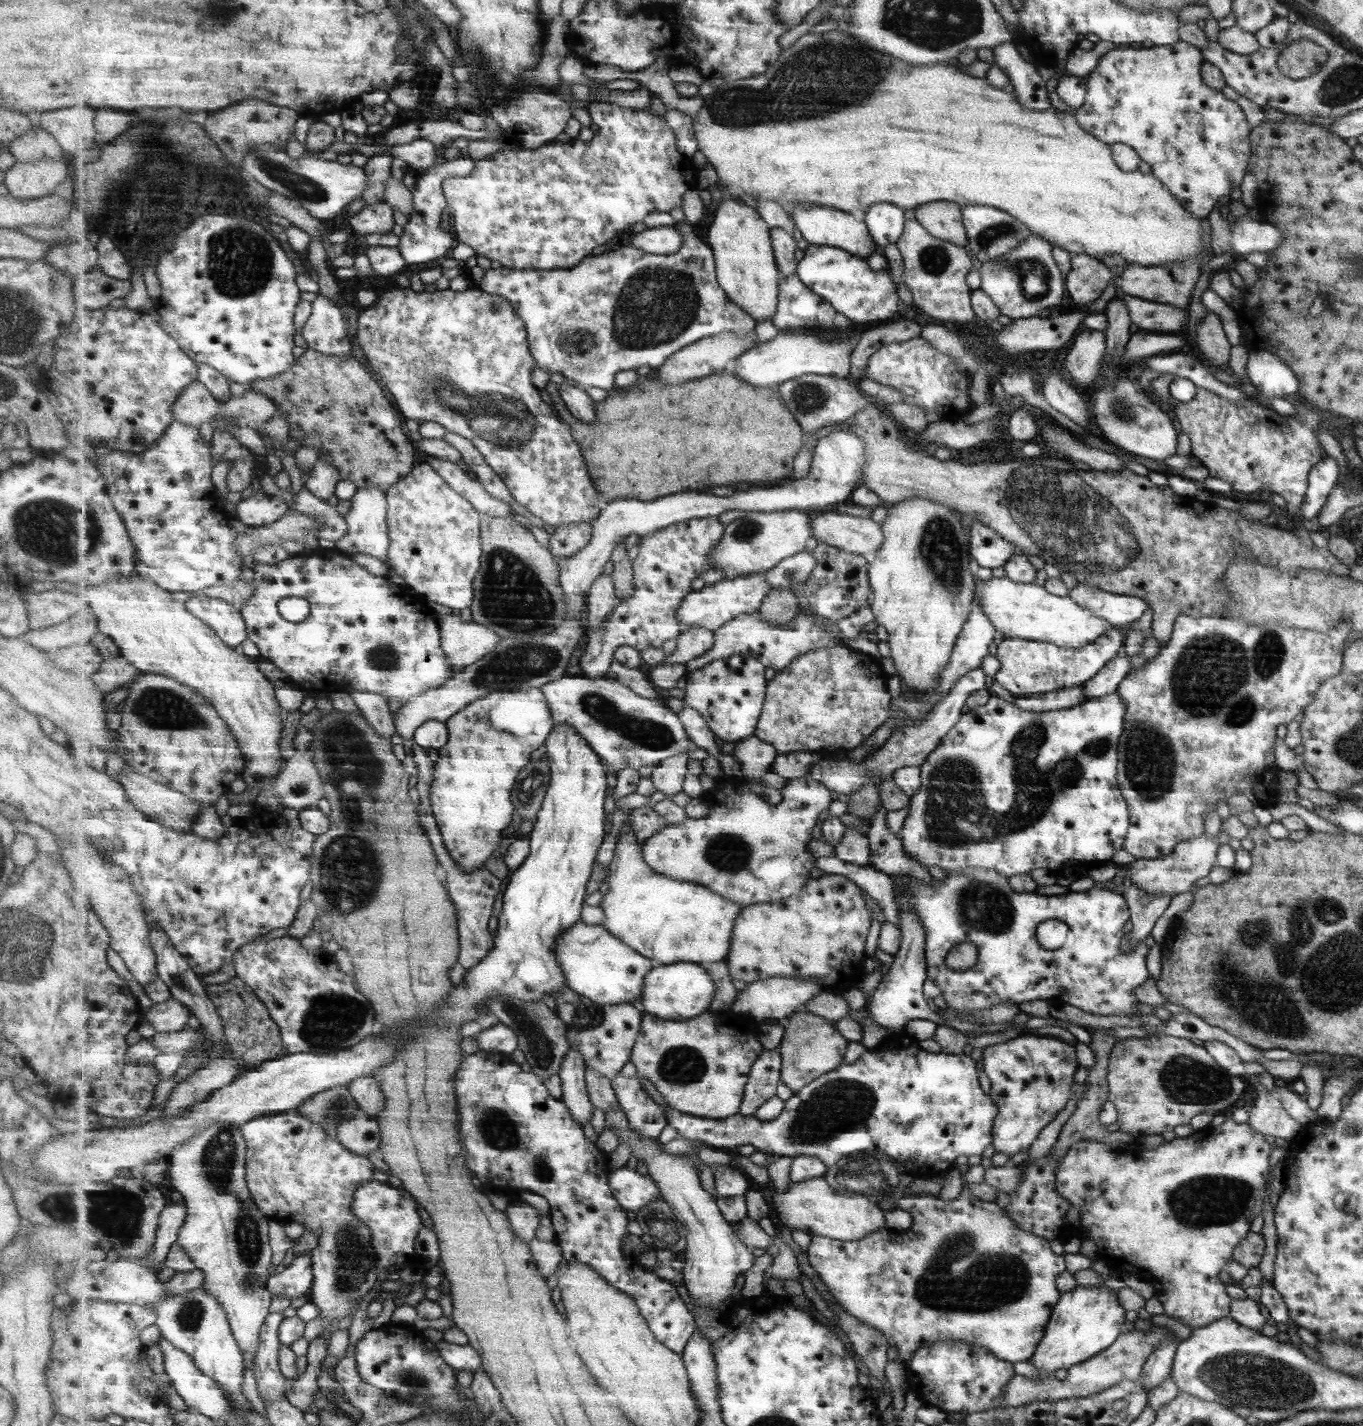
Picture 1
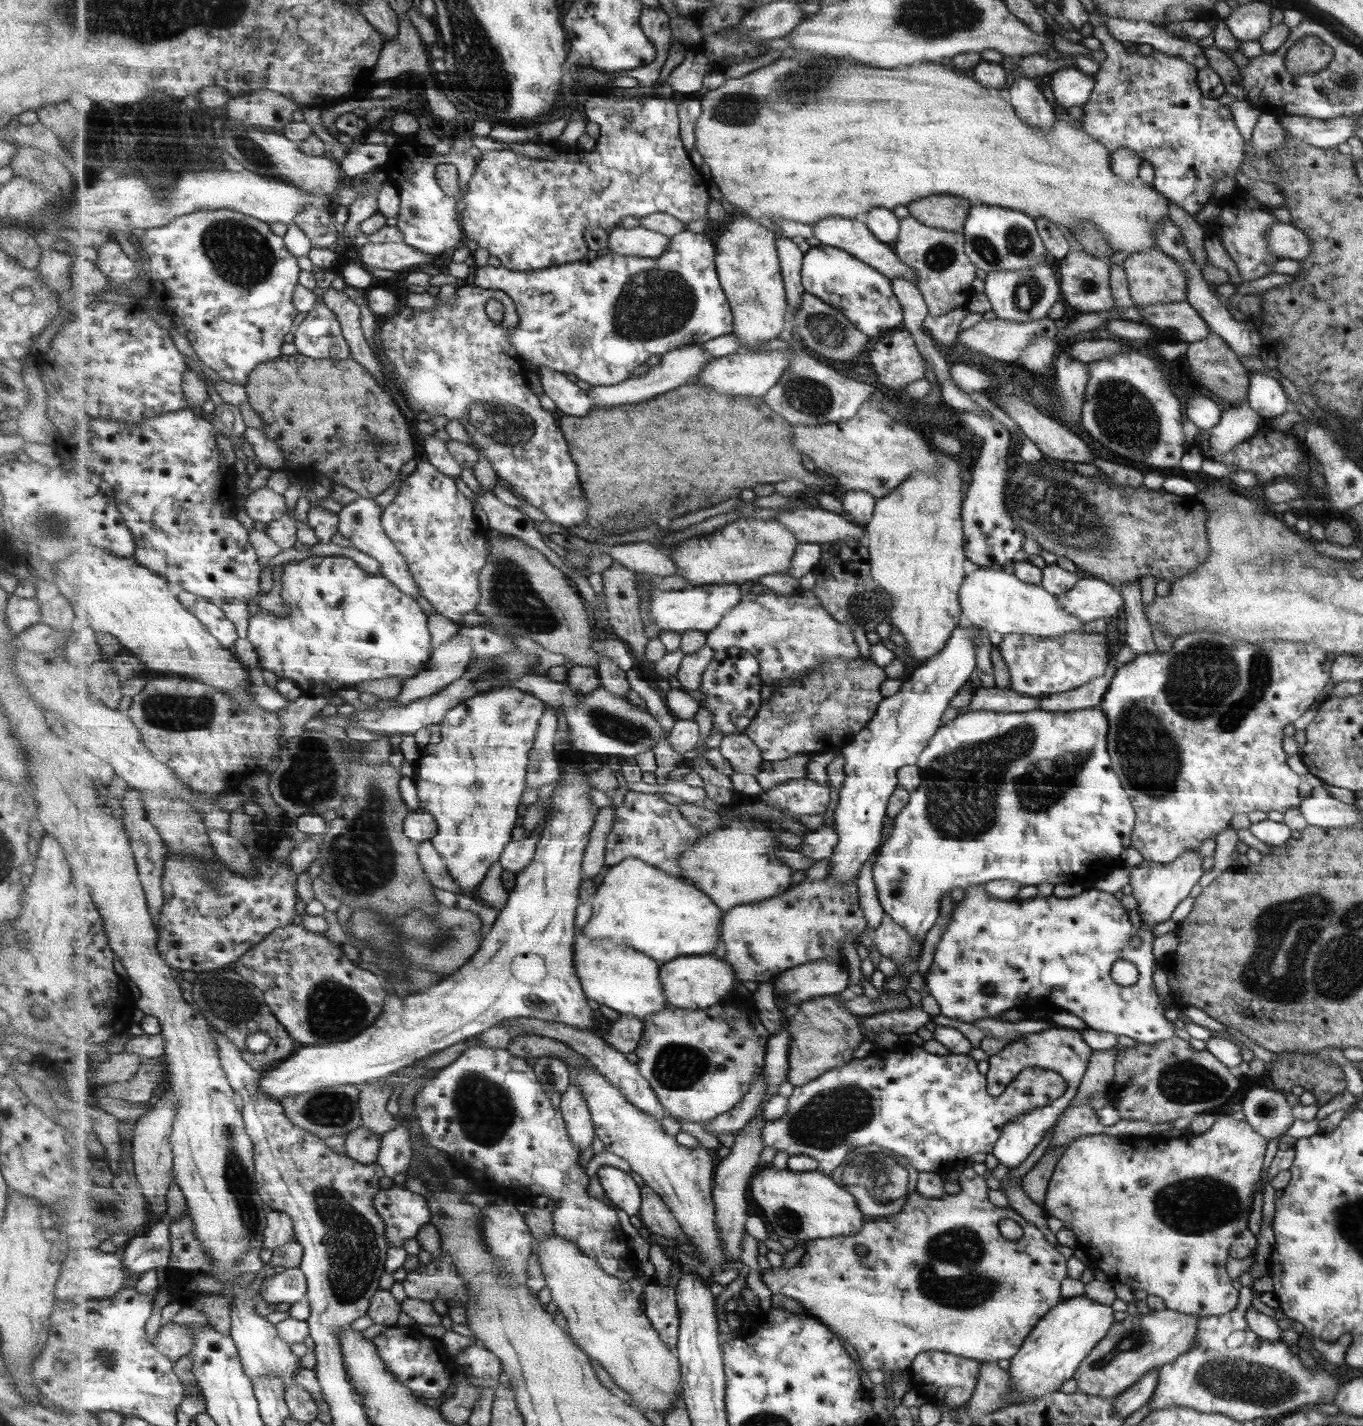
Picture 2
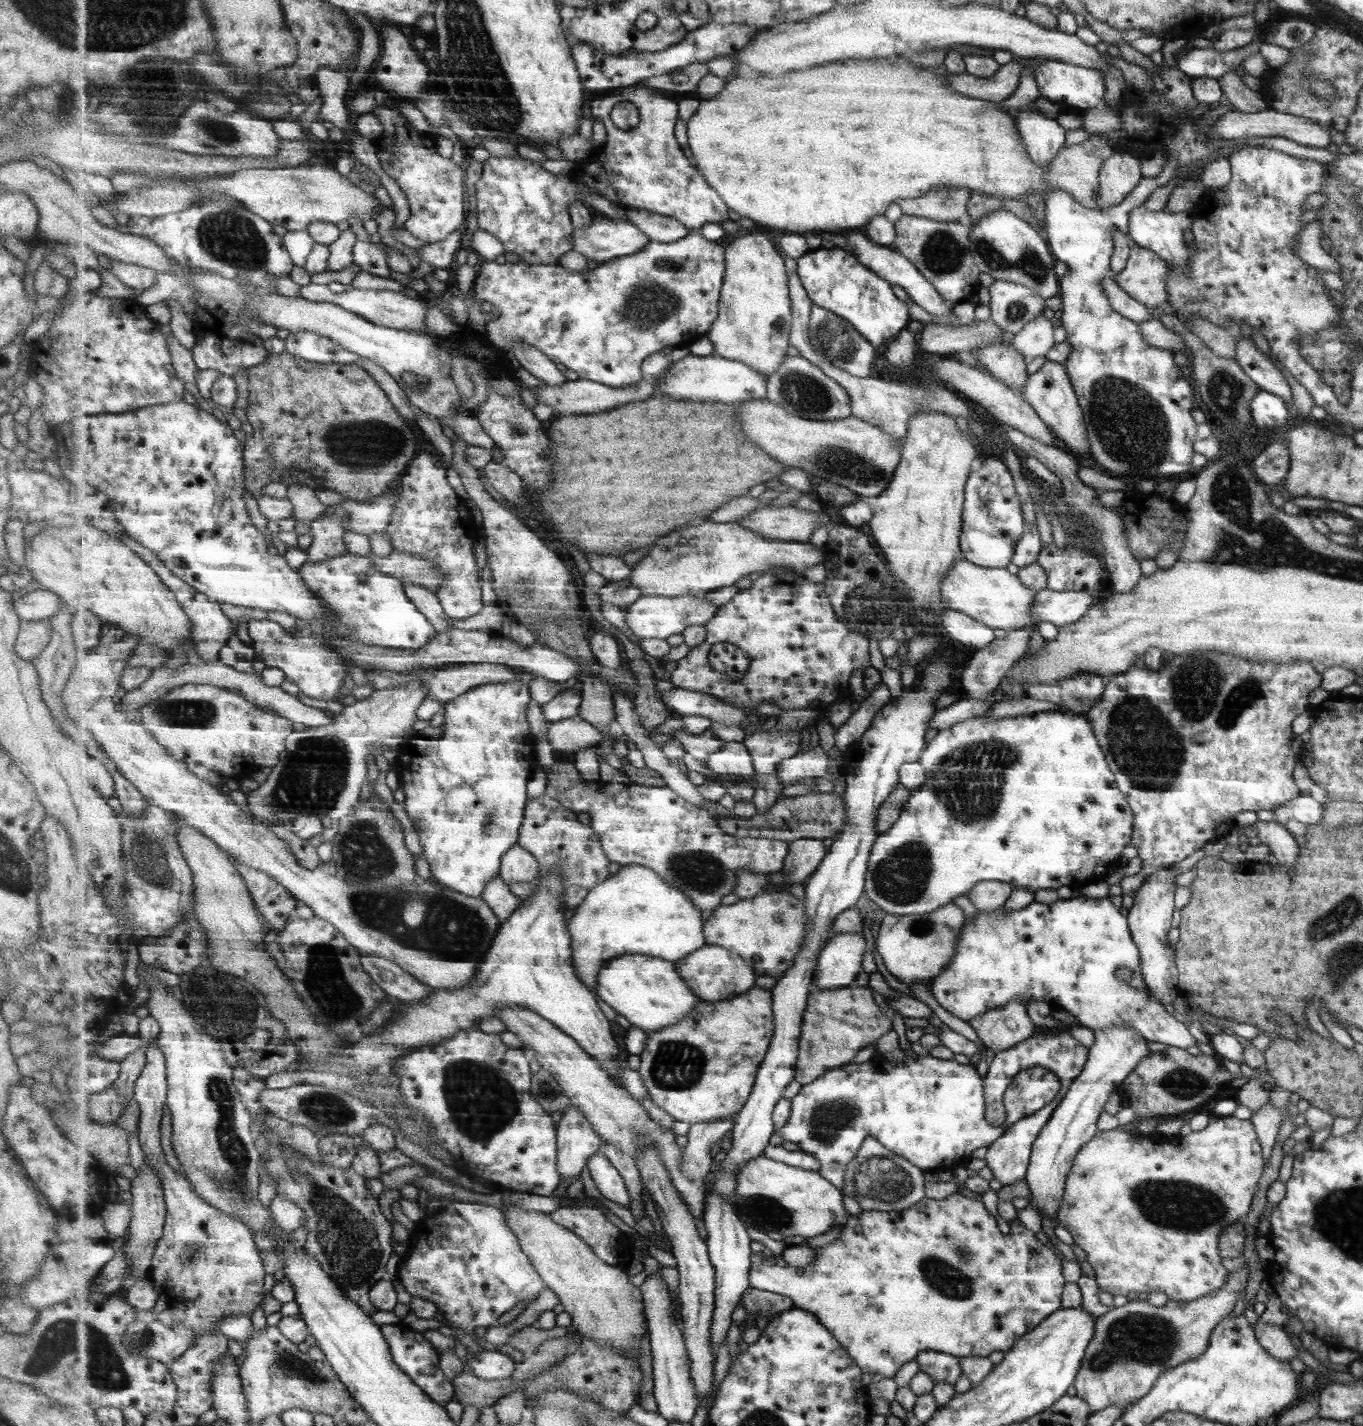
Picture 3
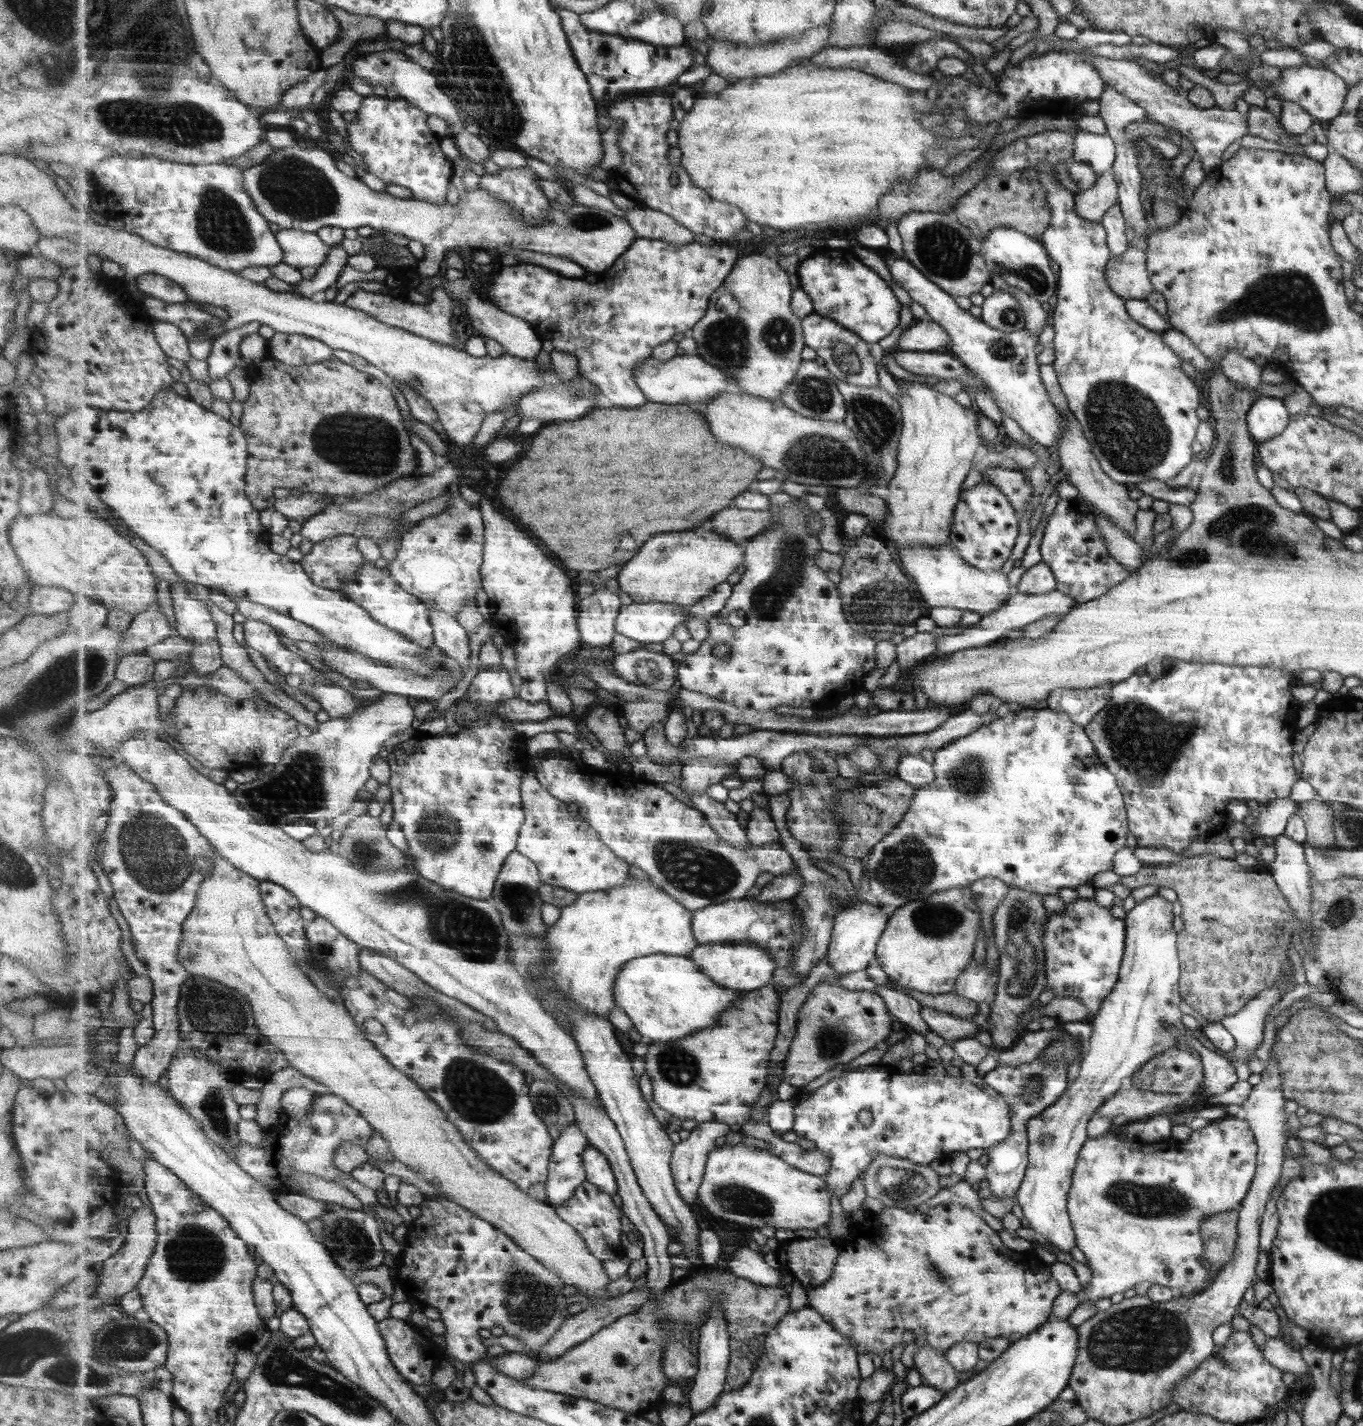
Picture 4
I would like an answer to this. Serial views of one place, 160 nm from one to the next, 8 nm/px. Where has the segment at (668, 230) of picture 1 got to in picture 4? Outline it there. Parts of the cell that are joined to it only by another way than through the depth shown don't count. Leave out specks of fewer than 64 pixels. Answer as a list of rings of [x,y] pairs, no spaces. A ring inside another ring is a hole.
[[[299,143],[294,147],[279,149],[271,153],[265,164],[253,166],[247,169],[245,176],[245,190],[252,196],[259,212],[270,223],[278,225],[281,229],[303,230],[304,232],[319,232],[324,227],[343,228],[344,230],[357,229],[363,226],[371,227],[376,232],[387,231],[395,235],[402,235],[409,240],[421,243],[425,249],[425,258],[419,262],[418,274],[434,279],[441,271],[441,262],[446,258],[445,254],[450,250],[469,246],[472,250],[492,251],[497,247],[511,247],[521,250],[532,250],[562,256],[567,260],[574,260],[579,266],[586,268],[588,272],[600,276],[609,270],[617,262],[619,256],[627,252],[632,243],[638,239],[637,233],[629,222],[615,214],[599,208],[589,208],[574,204],[565,211],[551,209],[548,214],[547,226],[527,226],[524,218],[516,216],[515,210],[509,208],[505,202],[499,202],[495,196],[491,196],[485,188],[479,184],[475,190],[467,192],[460,198],[456,206],[445,204],[435,206],[429,202],[421,202],[413,198],[401,200],[386,192],[375,192],[358,177],[347,176],[337,167],[335,158],[327,154],[327,150],[321,150],[311,144]]]

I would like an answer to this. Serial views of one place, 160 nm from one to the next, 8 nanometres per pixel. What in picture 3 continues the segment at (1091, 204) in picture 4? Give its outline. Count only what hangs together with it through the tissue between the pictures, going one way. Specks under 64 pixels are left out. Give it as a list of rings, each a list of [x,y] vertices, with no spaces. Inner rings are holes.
[[[1117,150],[1102,162],[1097,190],[1099,209],[1119,205],[1137,187],[1142,179],[1140,161],[1129,152]]]

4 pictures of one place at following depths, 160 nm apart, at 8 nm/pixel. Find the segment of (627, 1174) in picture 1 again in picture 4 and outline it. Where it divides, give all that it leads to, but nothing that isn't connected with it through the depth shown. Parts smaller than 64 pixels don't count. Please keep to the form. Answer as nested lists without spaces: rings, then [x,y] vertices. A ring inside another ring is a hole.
[[[591,1144],[587,1146],[583,1157],[587,1181],[609,1194],[609,1196],[618,1199],[617,1177],[608,1158],[599,1150],[593,1148]]]

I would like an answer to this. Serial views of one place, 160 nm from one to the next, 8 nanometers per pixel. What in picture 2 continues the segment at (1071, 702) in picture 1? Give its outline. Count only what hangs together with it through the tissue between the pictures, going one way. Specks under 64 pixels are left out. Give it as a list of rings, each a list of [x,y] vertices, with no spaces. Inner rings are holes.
[[[978,688],[965,708],[957,709],[957,716],[977,710],[987,712],[1029,712],[1037,710],[1038,698],[1019,695],[1009,689]]]

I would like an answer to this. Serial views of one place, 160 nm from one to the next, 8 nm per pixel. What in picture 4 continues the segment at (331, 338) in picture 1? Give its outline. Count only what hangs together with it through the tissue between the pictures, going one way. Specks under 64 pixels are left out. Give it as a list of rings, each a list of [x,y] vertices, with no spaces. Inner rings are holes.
[[[276,333],[270,339],[269,355],[283,364],[305,366],[335,358],[323,341],[302,334]]]

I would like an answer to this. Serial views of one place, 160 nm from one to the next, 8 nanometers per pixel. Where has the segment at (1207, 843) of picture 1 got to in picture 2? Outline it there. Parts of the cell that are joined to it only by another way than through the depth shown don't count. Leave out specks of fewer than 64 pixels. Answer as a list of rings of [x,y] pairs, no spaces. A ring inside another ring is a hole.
[[[1190,850],[1178,856],[1173,862],[1159,864],[1142,860],[1136,867],[1126,867],[1128,872],[1128,884],[1132,891],[1130,895],[1136,901],[1141,928],[1151,930],[1159,923],[1170,920],[1171,912],[1183,898],[1194,893],[1197,879],[1201,876],[1201,857],[1196,850]]]

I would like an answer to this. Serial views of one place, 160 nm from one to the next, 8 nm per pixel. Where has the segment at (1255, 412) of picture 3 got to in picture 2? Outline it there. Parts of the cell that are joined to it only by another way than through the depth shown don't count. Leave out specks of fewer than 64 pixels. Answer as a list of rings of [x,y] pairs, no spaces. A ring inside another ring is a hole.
[[[1249,371],[1248,376],[1247,402],[1263,420],[1275,418],[1290,408],[1281,385],[1271,375]]]

